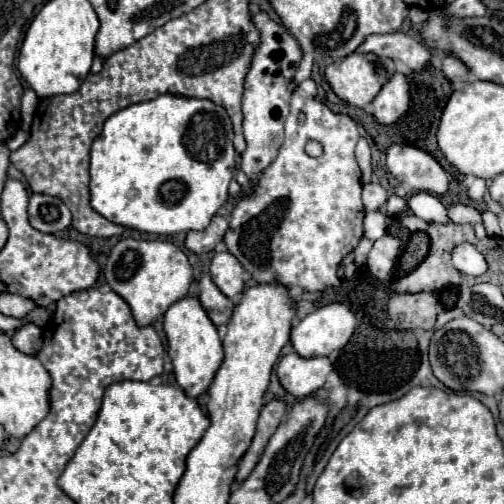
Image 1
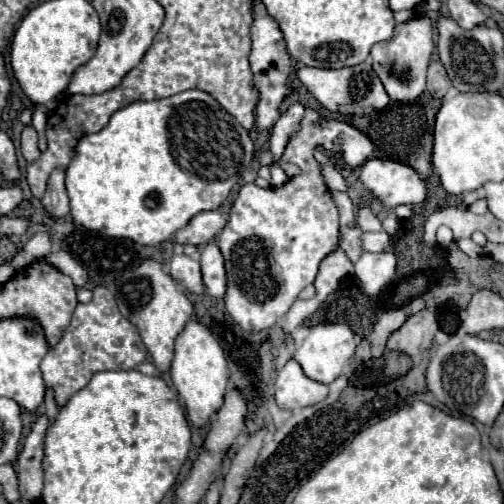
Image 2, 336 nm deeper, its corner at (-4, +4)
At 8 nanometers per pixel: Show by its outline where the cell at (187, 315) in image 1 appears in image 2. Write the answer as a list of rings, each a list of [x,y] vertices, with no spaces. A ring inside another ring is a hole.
[[[191,320],[185,324],[183,332],[175,340],[175,358],[171,362],[169,374],[171,374],[175,390],[185,402],[189,422],[193,426],[207,424],[211,414],[215,414],[223,404],[229,372],[227,372],[227,360],[223,356],[223,348],[219,346],[213,332],[205,324],[197,320]]]

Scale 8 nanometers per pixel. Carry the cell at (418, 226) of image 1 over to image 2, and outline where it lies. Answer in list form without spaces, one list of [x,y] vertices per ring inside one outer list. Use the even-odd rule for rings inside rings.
[[[459,238],[455,244],[457,244],[457,246],[459,246],[467,256],[471,256],[471,258],[477,258],[477,256],[483,254],[483,248],[477,246],[471,238]]]

